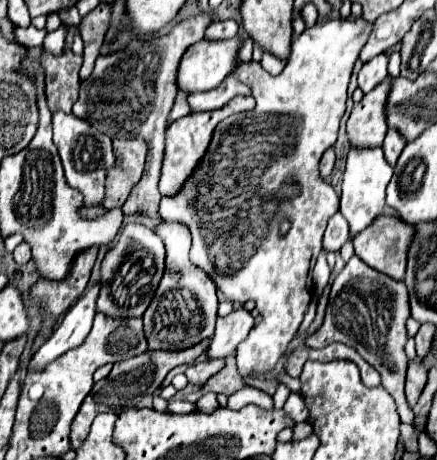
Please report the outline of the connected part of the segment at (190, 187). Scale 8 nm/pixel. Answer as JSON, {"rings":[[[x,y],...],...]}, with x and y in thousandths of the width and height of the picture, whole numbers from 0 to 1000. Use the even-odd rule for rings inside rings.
{"rings":[[[767,39],[698,61],[693,74],[670,87],[666,122],[638,165],[611,161],[588,135],[547,139],[547,174],[579,187],[579,209],[588,213],[584,239],[510,261],[492,278],[483,317],[455,357],[455,370],[446,370],[428,391],[419,417],[400,430],[368,435],[364,470],[373,478],[405,478],[432,491],[442,513],[437,565],[483,600],[497,626],[510,630],[529,657],[588,657],[588,674],[602,696],[577,713],[540,759],[542,802],[556,822],[570,813],[620,809],[693,700],[716,626],[712,583],[735,548],[735,517],[748,478],[776,457],[776,426],[735,391],[725,348],[735,348],[739,330],[771,304],[776,265],[789,243],[799,170],[849,65],[854,52],[831,39]],[[648,474],[666,483],[657,513],[638,513],[638,483]]]}

